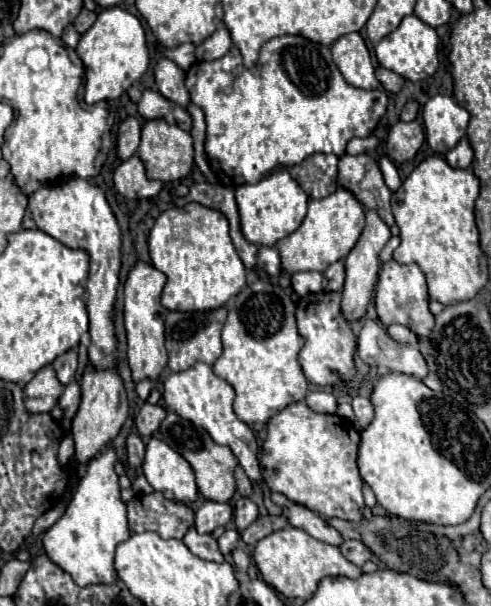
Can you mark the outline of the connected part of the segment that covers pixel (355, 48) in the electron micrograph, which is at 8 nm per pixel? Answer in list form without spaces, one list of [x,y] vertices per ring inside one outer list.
[[[351,32],[341,36],[333,46],[333,62],[341,70],[343,78],[363,90],[375,90],[381,82],[375,76],[375,66],[371,62],[371,54],[359,36],[359,32]]]

